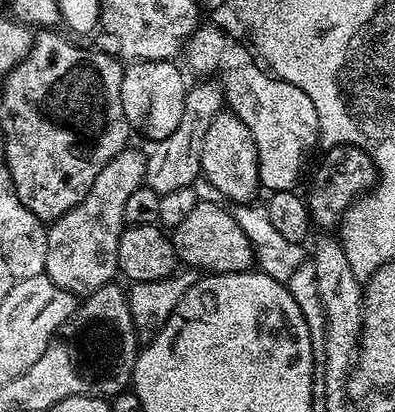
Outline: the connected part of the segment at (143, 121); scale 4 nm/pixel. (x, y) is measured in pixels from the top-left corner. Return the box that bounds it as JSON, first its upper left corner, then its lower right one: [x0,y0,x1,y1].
[121,60,188,141]

